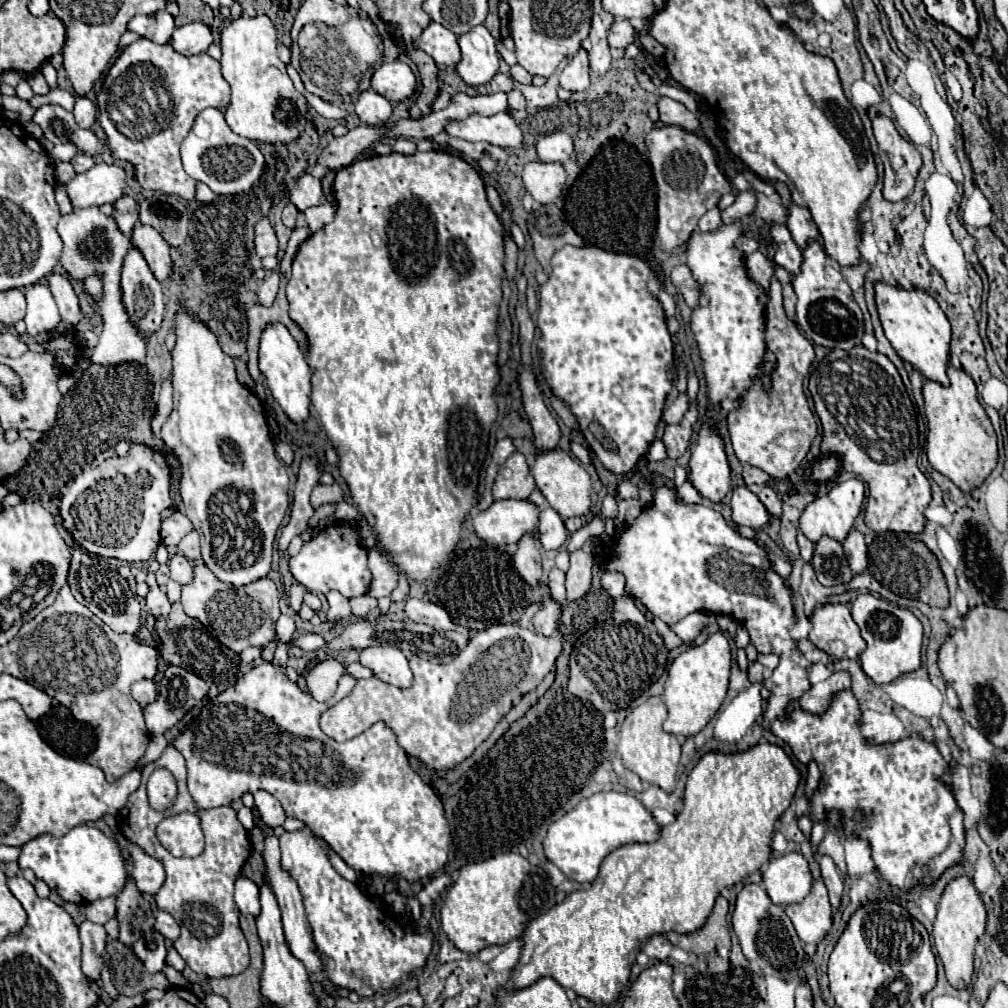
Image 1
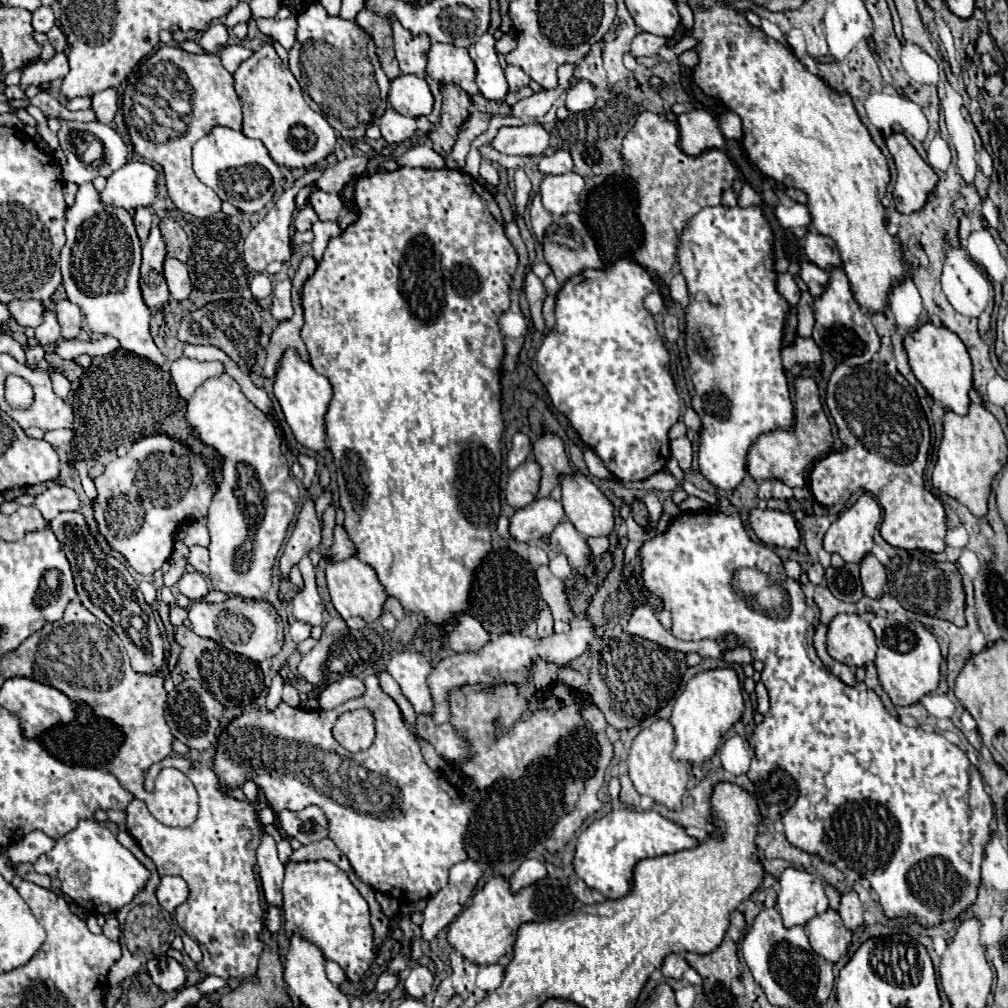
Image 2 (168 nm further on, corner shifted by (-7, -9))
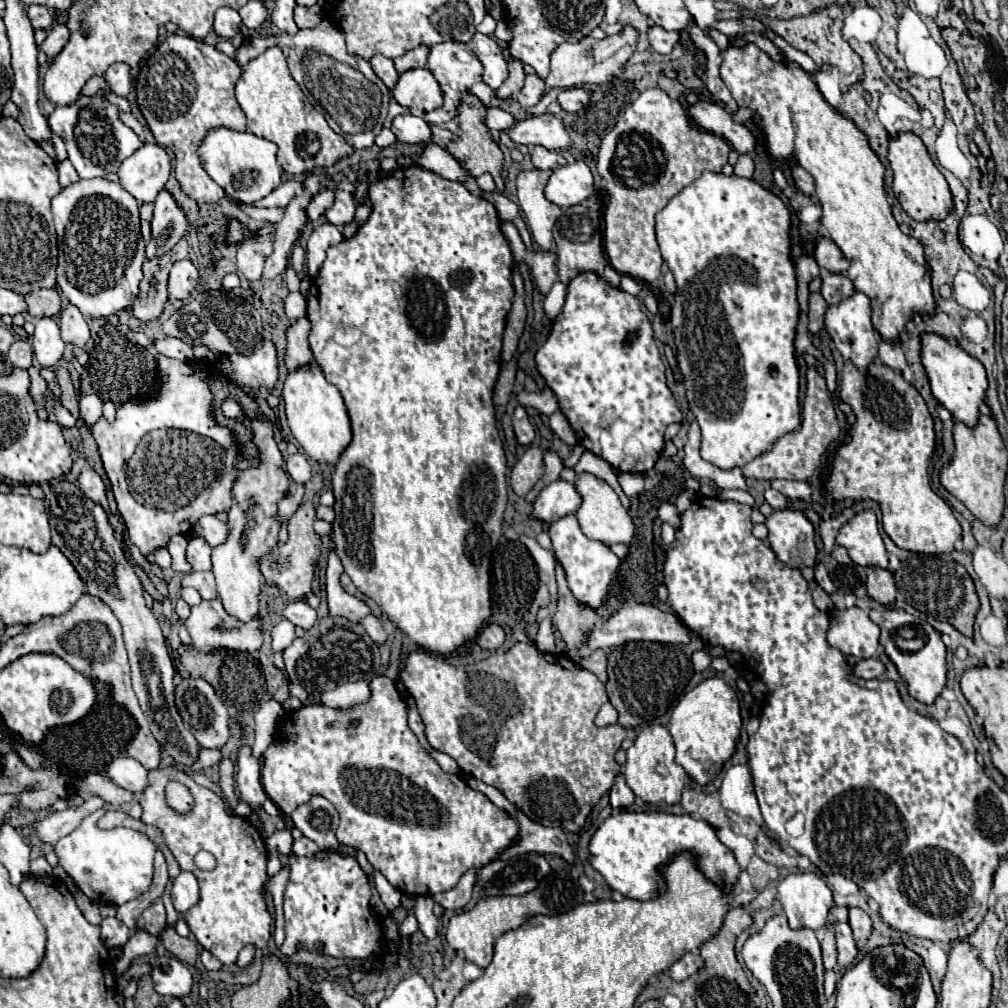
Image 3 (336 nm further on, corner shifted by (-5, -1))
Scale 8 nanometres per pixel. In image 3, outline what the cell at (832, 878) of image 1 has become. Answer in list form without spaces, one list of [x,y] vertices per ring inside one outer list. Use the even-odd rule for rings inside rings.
[[[849,907],[849,925],[855,939],[867,939],[871,935],[871,919],[861,907]]]

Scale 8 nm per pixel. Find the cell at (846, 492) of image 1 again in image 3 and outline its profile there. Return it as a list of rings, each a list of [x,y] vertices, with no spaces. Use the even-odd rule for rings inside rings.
[[[873,509],[855,513],[837,533],[837,545],[849,551],[849,557],[857,565],[879,565],[887,569],[887,549],[877,529],[877,517]]]

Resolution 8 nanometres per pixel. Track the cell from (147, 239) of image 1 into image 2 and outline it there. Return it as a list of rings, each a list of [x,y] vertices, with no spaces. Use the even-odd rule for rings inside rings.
[[[167,257],[165,259],[165,279],[167,279],[173,301],[183,301],[189,297],[193,287],[191,287],[191,279],[189,279],[189,271],[185,263]]]

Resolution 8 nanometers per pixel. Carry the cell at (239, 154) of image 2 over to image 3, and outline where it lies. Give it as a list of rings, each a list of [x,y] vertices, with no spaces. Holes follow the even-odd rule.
[[[213,127],[203,137],[197,155],[203,163],[203,169],[207,175],[225,189],[227,195],[237,197],[243,203],[255,203],[263,197],[267,197],[273,189],[281,185],[283,169],[275,159],[277,145],[257,137],[249,131],[233,131],[227,127]]]

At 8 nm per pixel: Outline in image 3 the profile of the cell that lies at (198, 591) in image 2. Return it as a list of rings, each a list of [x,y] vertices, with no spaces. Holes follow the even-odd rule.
[[[191,571],[181,579],[183,587],[195,587],[203,599],[215,599],[215,579],[211,571]]]

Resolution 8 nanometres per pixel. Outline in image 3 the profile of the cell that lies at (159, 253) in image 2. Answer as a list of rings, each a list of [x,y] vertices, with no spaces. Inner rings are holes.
[[[165,189],[155,199],[155,213],[151,221],[151,241],[147,243],[147,259],[165,255],[187,231],[187,219],[177,207],[171,193]]]

